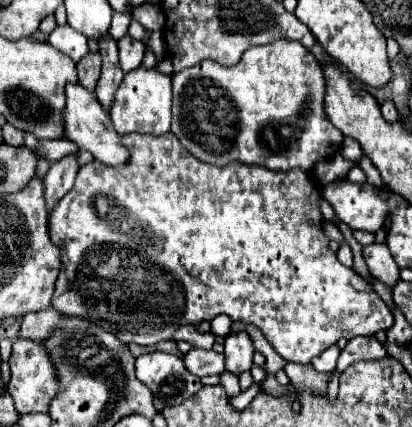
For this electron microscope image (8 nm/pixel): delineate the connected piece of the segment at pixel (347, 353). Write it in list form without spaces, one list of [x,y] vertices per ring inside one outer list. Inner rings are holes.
[[[374,336],[352,338],[352,340],[348,340],[346,348],[342,350],[342,354],[338,358],[336,370],[344,372],[354,362],[360,362],[360,360],[378,360],[378,358],[384,358],[384,356],[386,356],[386,350],[384,350],[384,346]]]

